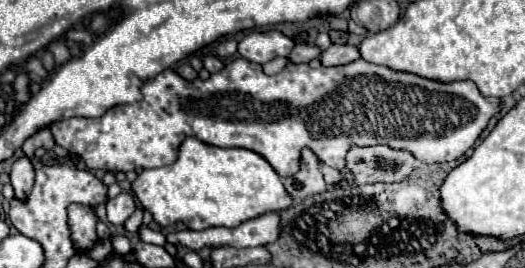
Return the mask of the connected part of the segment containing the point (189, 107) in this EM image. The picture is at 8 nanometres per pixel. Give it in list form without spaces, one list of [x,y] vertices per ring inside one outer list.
[[[235,58],[231,60],[229,64],[225,64],[223,70],[211,74],[207,80],[185,80],[181,78],[175,70],[167,68],[165,72],[157,74],[153,80],[145,82],[143,84],[143,100],[137,102],[137,104],[125,104],[125,106],[115,106],[111,108],[109,112],[105,112],[101,118],[67,118],[67,120],[59,120],[59,122],[53,122],[49,126],[49,130],[53,132],[53,138],[59,146],[63,146],[65,150],[71,150],[75,154],[79,154],[85,164],[91,168],[91,170],[111,170],[111,172],[129,172],[129,170],[135,170],[135,168],[159,168],[159,166],[167,166],[167,164],[173,164],[177,160],[177,154],[179,154],[179,146],[185,138],[197,138],[205,144],[211,144],[211,146],[221,146],[221,148],[249,148],[261,156],[265,156],[273,168],[279,172],[281,178],[287,178],[291,176],[293,172],[299,170],[299,154],[301,154],[301,148],[303,146],[309,146],[319,160],[323,160],[327,166],[335,168],[335,170],[341,170],[345,172],[345,152],[351,148],[351,146],[369,146],[369,144],[389,144],[391,148],[409,148],[409,152],[413,152],[413,156],[417,156],[419,160],[431,164],[431,162],[449,162],[449,160],[455,160],[459,156],[463,156],[473,144],[475,140],[479,138],[479,134],[483,132],[483,128],[487,126],[489,118],[497,112],[497,104],[491,104],[487,102],[487,98],[483,98],[479,92],[477,92],[477,86],[475,84],[469,84],[467,82],[461,82],[461,84],[437,84],[433,80],[425,80],[421,76],[413,76],[413,74],[407,74],[407,72],[393,72],[389,70],[387,66],[377,66],[377,64],[369,64],[365,60],[355,60],[351,64],[345,64],[345,66],[335,66],[335,68],[325,68],[325,66],[319,66],[319,68],[309,68],[309,64],[287,64],[279,74],[275,76],[265,76],[261,66],[259,64],[253,64],[245,58]]]

